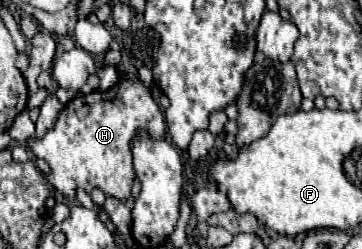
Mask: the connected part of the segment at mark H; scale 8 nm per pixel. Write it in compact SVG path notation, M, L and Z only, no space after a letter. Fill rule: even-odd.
M125 74L103 94L95 90L69 100L55 126L49 128L43 138L31 136L27 146L35 158L41 158L51 166L47 180L63 196L75 198L75 188L83 188L85 192L101 188L107 196L115 196L125 202L131 196L135 180L129 142L131 136L143 128L147 128L155 138L165 138L165 118L161 108L135 76Z

